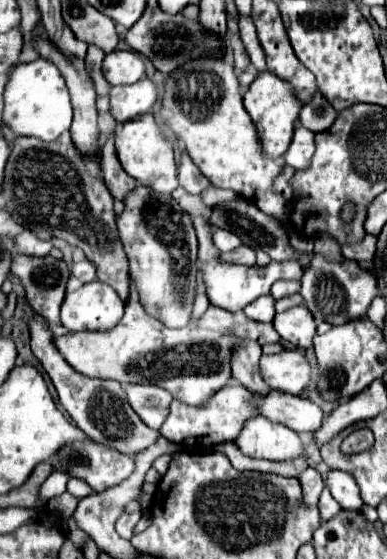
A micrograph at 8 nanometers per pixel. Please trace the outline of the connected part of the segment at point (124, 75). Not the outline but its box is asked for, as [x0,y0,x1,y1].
[103,51,145,85]

